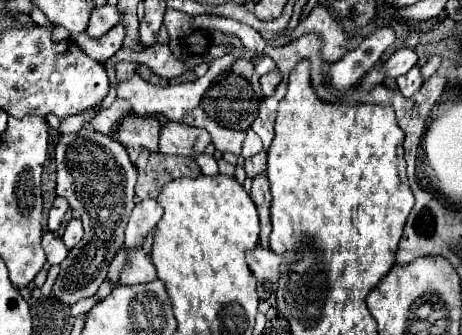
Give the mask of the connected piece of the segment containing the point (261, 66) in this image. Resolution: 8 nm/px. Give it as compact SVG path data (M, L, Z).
M256 55L256 57L252 59L252 63L254 63L254 69L256 69L258 75L264 75L264 73L268 73L268 71L274 69L274 61L272 61L270 57L260 57L260 55Z

